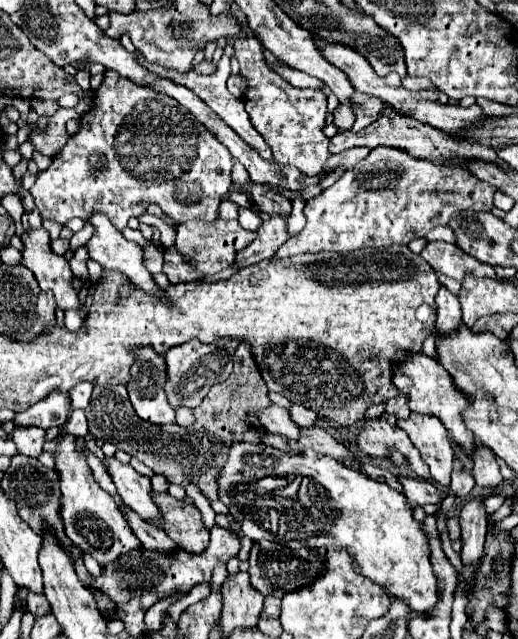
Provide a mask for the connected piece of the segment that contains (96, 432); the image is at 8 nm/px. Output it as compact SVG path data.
M244 341L238 345L234 353L232 375L224 383L218 383L208 391L200 407L196 407L196 421L190 427L182 427L176 423L154 425L154 423L142 421L128 399L126 385L94 387L92 399L86 407L86 419L88 419L90 435L94 439L100 439L104 443L114 443L118 445L118 449L126 453L134 453L134 457L140 457L140 461L148 465L156 475L166 477L174 485L186 487L194 483L206 499L216 501L220 493L218 477L226 463L232 443L248 441L248 443L264 445L262 437L266 429L260 423L258 415L250 415L250 413L270 405L272 401L268 399L266 381L262 379L260 369L254 361L250 343Z

